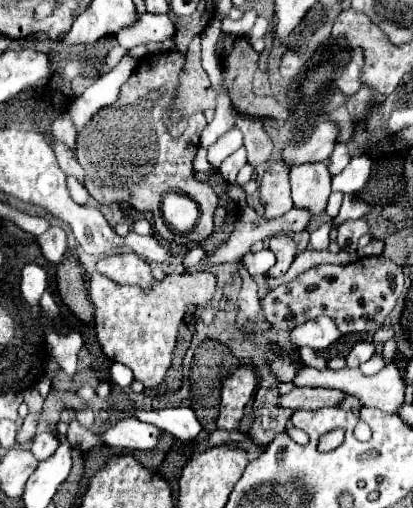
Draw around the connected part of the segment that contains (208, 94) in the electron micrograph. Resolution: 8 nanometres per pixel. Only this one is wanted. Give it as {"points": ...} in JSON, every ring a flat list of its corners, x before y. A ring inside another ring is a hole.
{"points":[[198,35,196,39,192,39,190,49,186,53,186,65,180,77,176,109,182,115,182,120,168,126,172,137,180,137,184,133,187,128,186,121,190,115,216,109,216,91,210,83,208,73,200,65,200,37]]}

